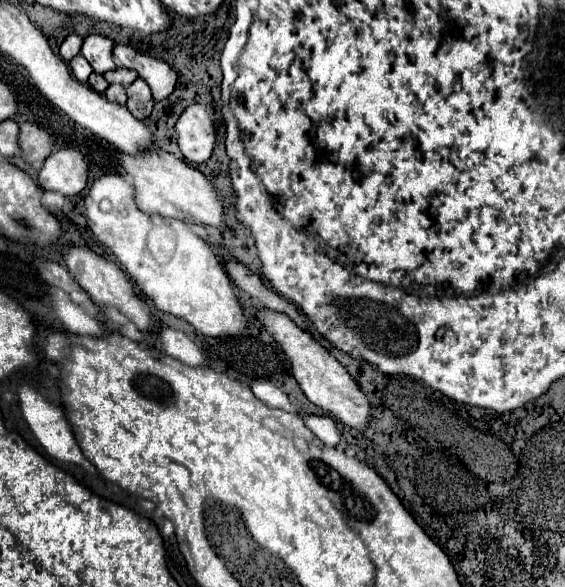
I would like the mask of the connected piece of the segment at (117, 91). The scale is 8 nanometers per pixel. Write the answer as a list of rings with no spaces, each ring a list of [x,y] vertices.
[[[112,84],[108,86],[108,90],[104,92],[104,96],[112,102],[118,102],[118,104],[126,104],[126,90],[120,86],[120,84]]]

